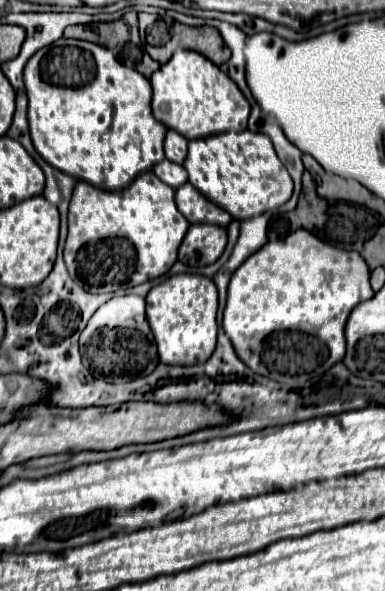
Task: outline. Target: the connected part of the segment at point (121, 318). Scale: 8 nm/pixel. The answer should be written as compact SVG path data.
M122 295L112 297L108 303L104 303L88 321L86 325L86 339L90 343L90 337L96 329L108 327L108 329L136 329L140 319L140 329L146 329L146 315L144 315L144 299L138 295Z

